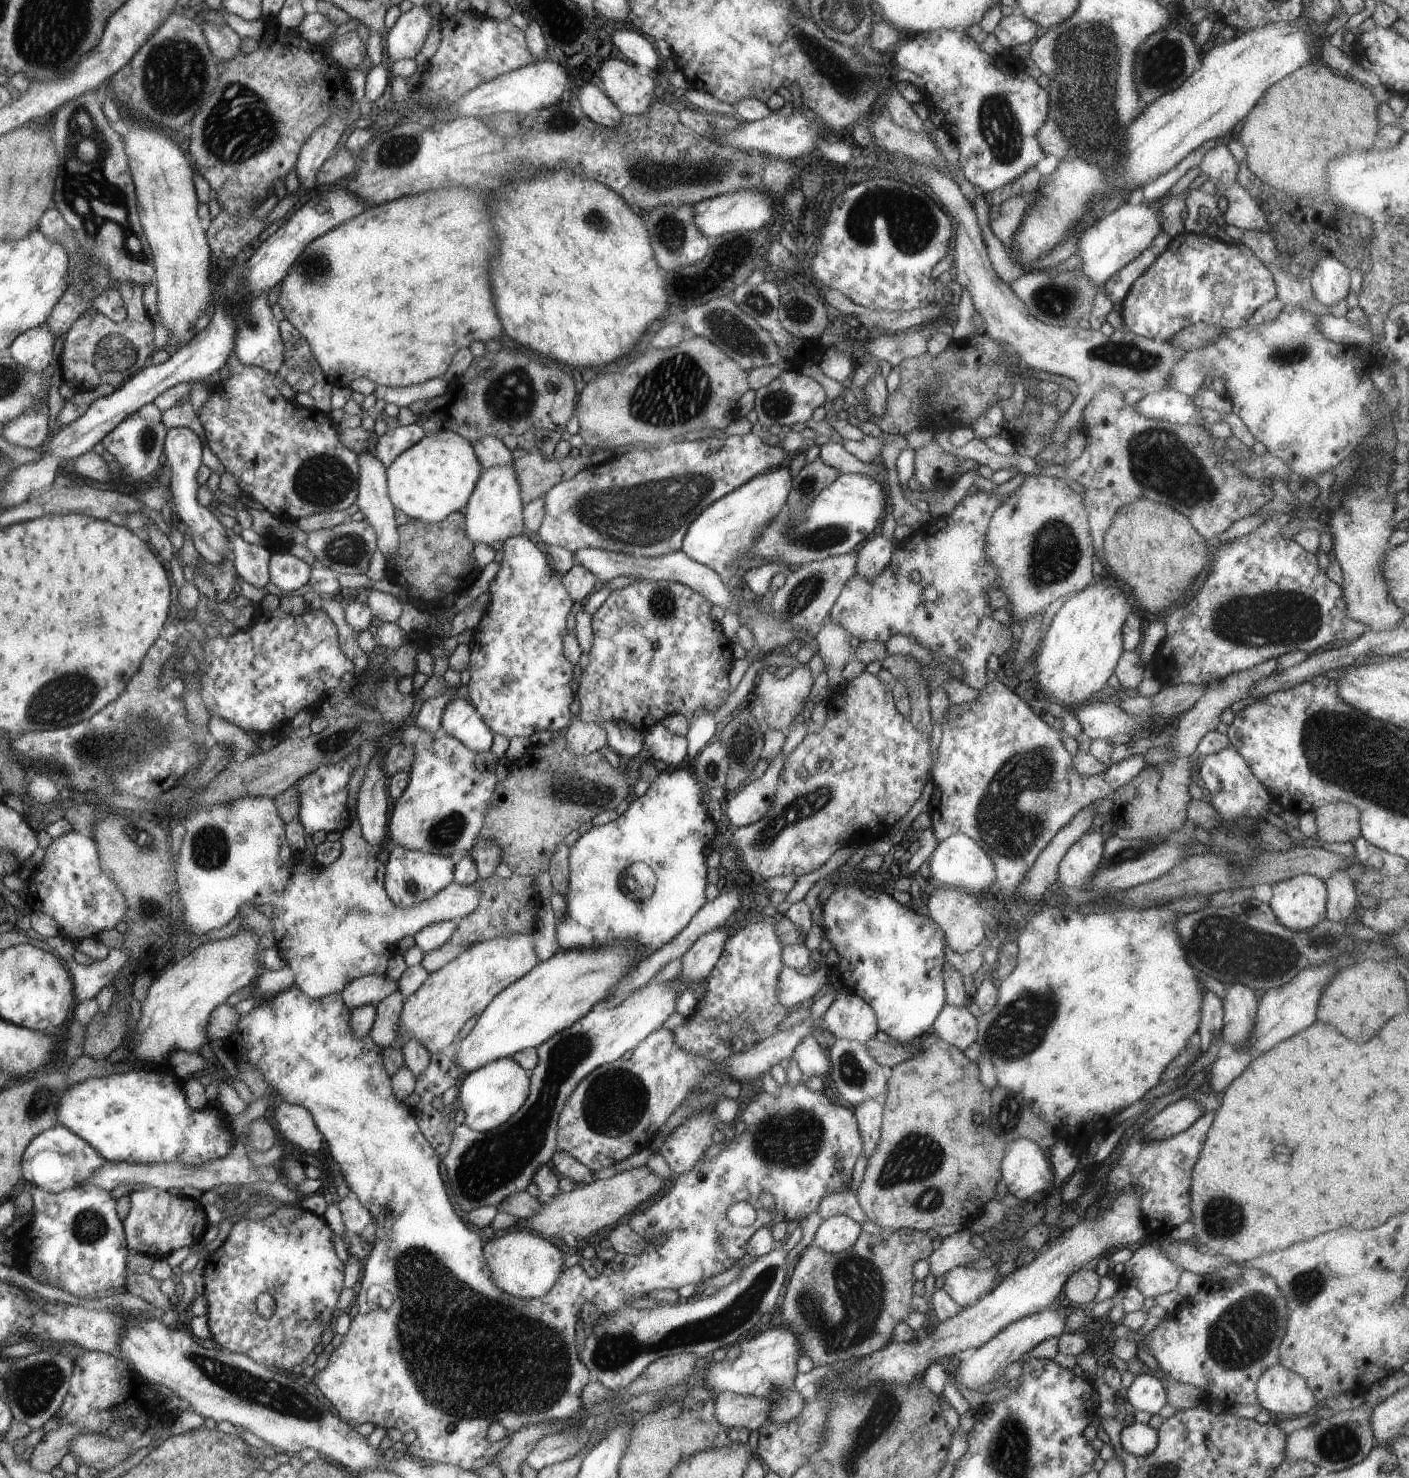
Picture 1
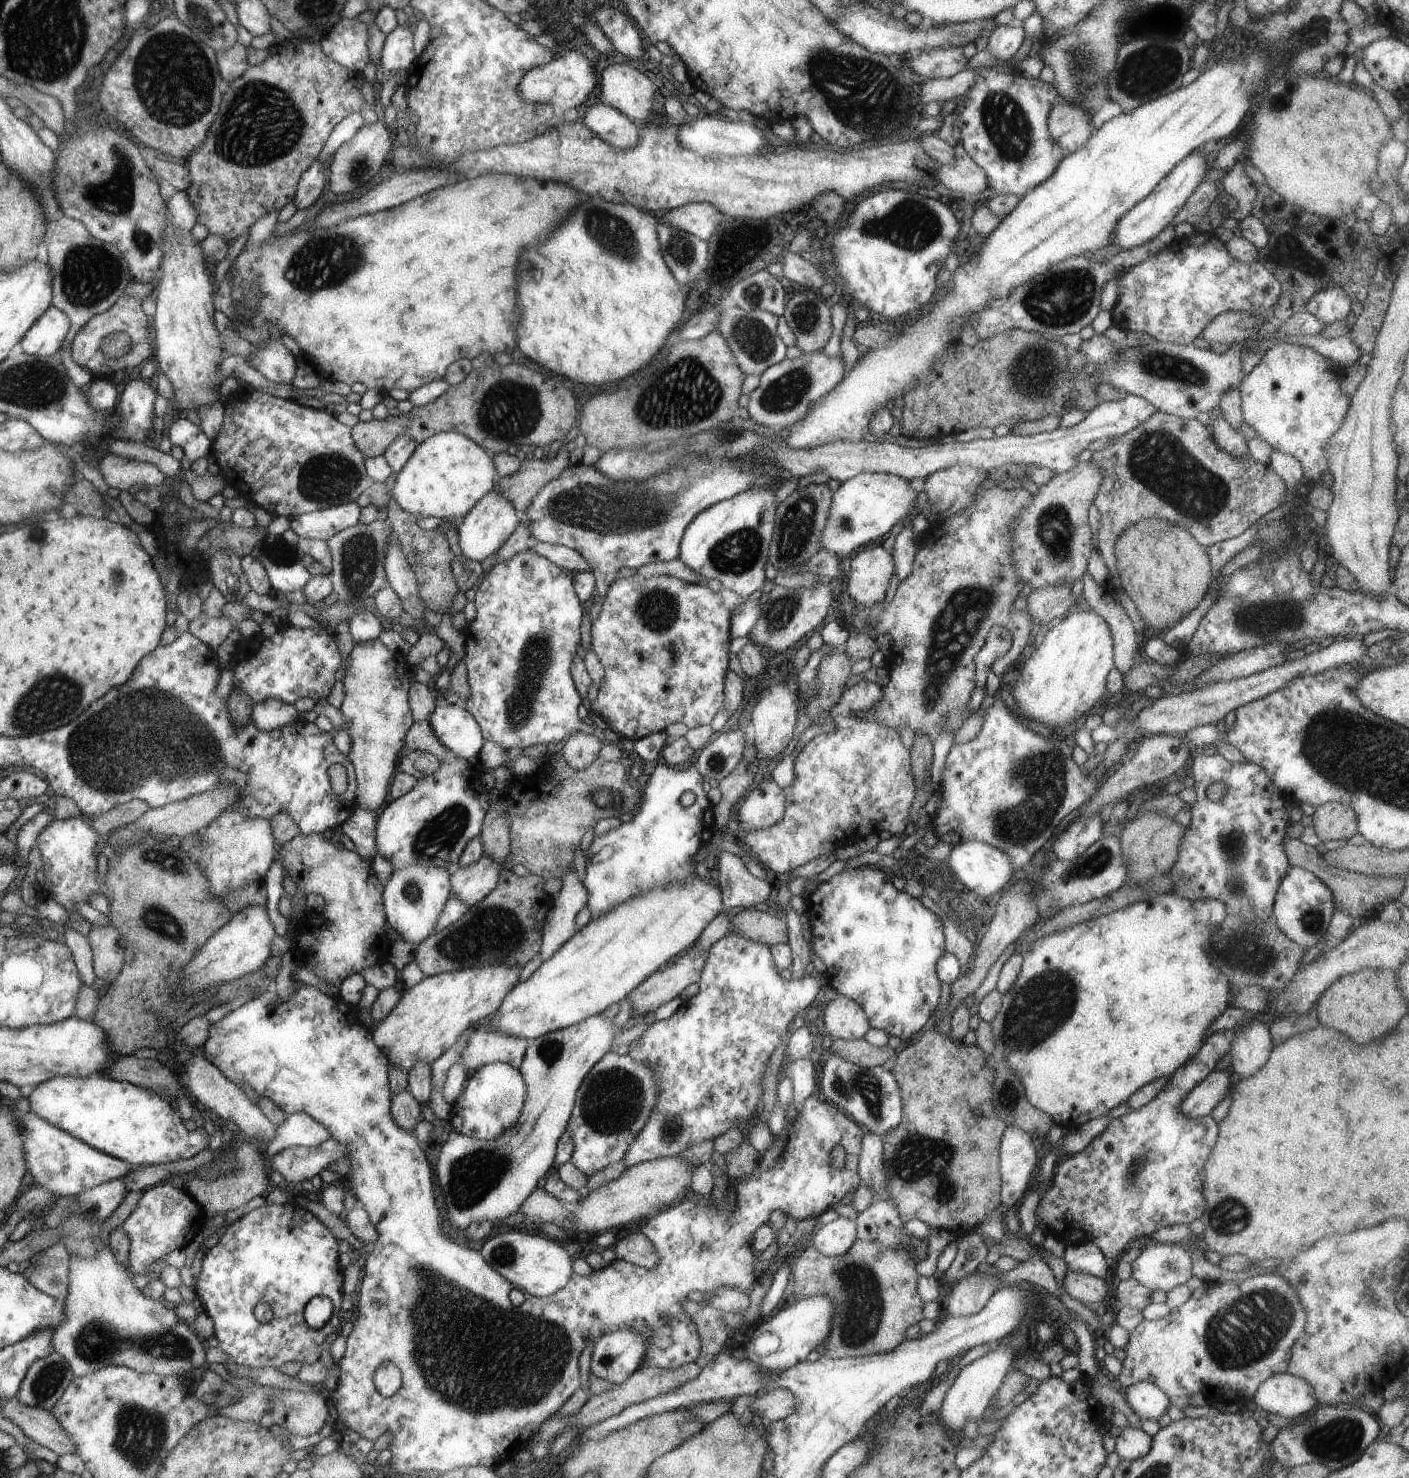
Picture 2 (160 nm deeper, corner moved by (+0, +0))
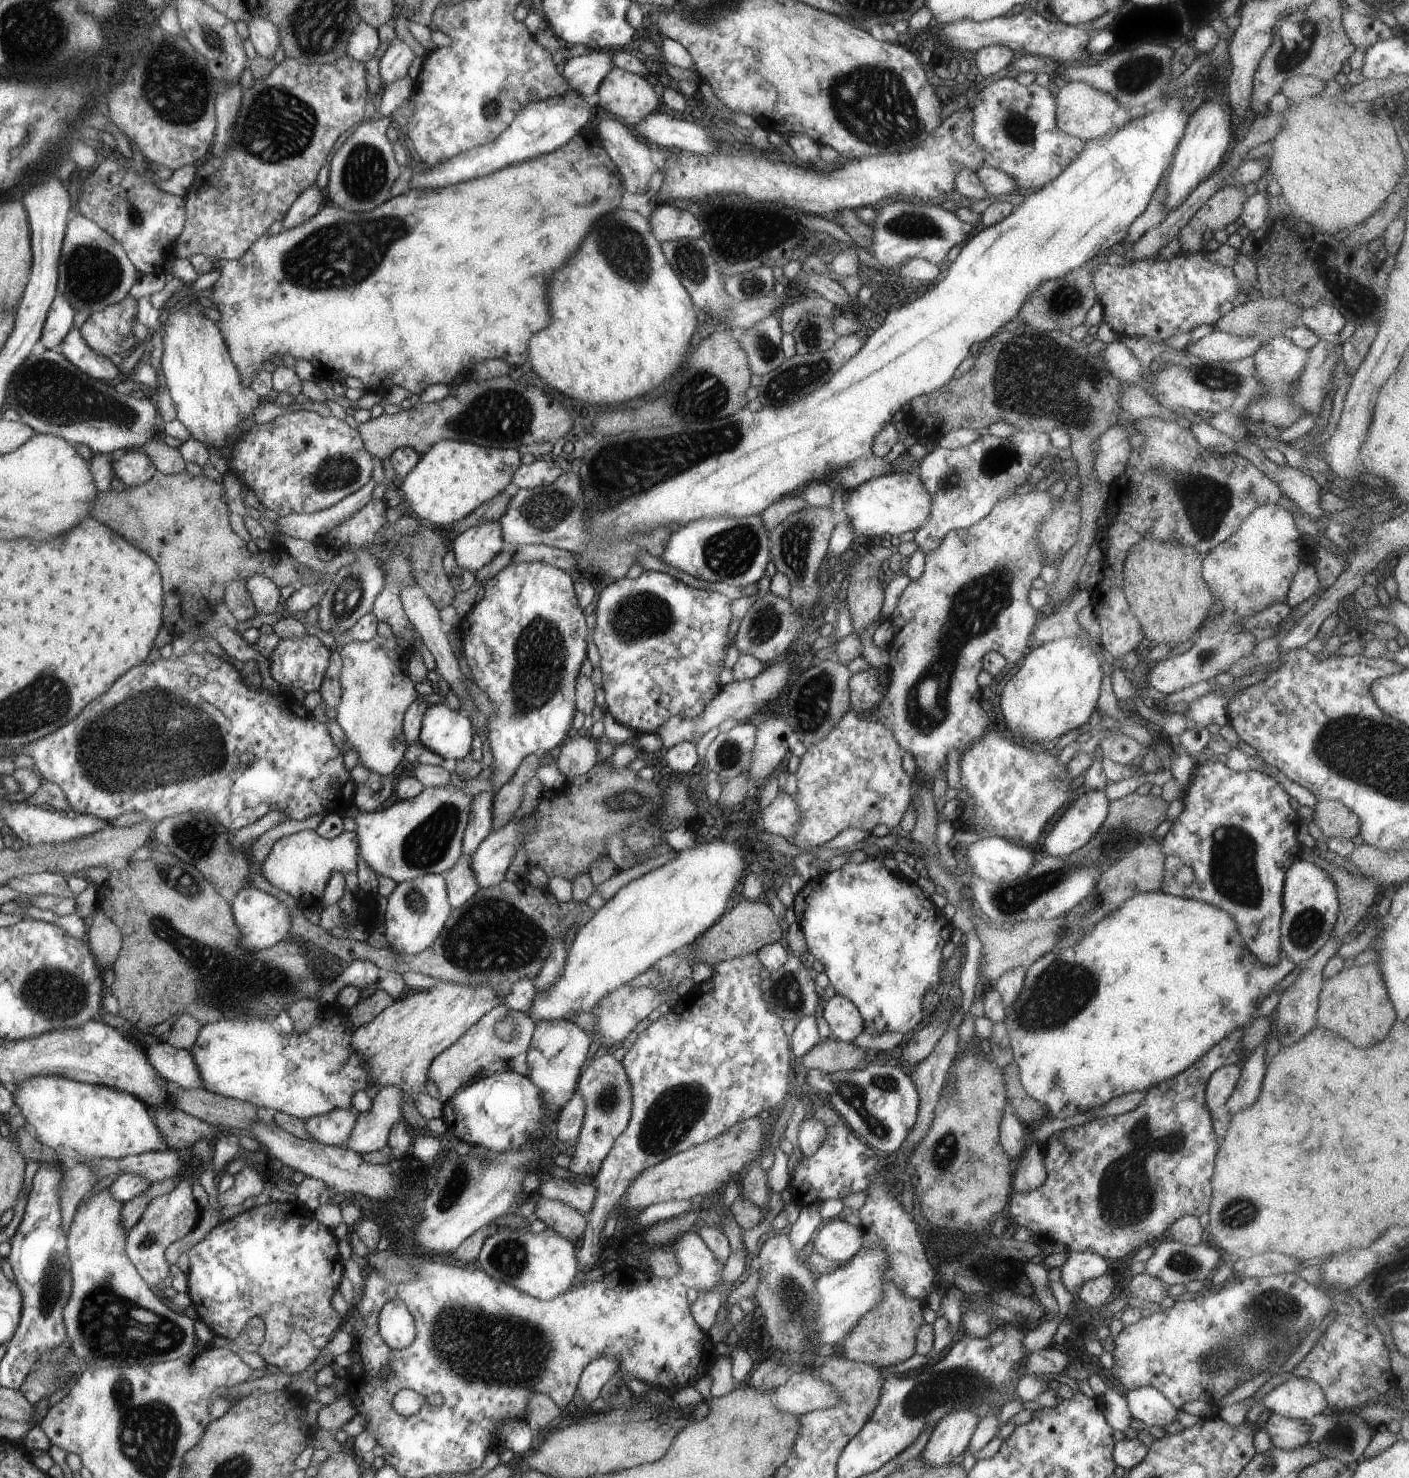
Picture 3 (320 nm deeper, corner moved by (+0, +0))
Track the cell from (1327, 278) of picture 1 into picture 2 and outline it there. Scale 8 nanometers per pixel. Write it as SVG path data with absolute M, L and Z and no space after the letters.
M1334 285L1316 293L1304 307L1316 319L1329 325L1346 320L1351 311L1350 306L1352 306L1350 296L1340 288L1340 285Z

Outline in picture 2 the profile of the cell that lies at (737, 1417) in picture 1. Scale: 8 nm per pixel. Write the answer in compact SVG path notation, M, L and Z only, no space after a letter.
M771 1389L764 1396L754 1394L752 1398L752 1403L748 1404L752 1406L753 1414L756 1413L763 1419L764 1425L785 1419L797 1407L795 1394L788 1389Z

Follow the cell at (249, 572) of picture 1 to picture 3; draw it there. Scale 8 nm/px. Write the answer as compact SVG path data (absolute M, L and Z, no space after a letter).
M252 575L245 585L258 614L276 613L278 604L282 603L281 589L272 580L262 575Z

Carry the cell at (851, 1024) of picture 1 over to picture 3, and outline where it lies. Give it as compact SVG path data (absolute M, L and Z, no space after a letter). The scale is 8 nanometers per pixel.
M836 993L828 1000L822 1000L820 1014L827 1022L831 1036L838 1040L852 1043L863 1031L865 1022L860 1011L844 996Z

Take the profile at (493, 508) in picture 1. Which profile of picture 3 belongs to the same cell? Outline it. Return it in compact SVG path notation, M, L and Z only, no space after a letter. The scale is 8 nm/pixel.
M494 521L465 530L451 544L456 564L477 573L502 552L503 534L500 524Z

